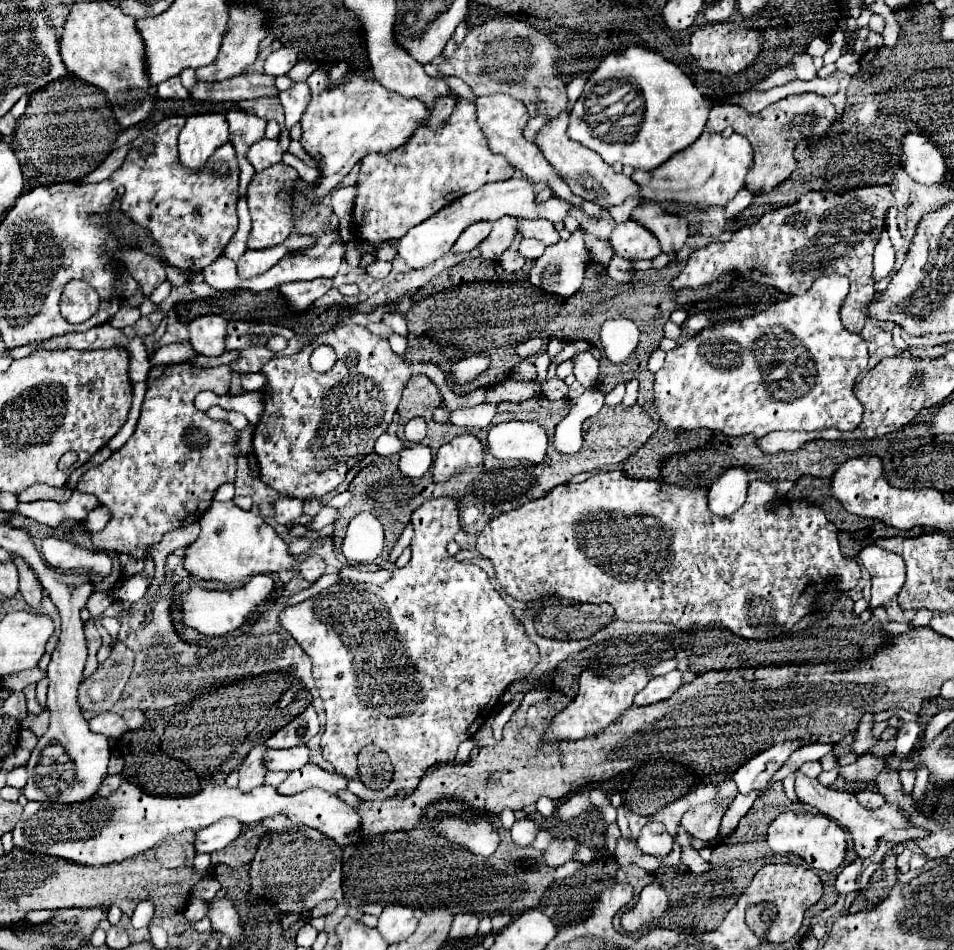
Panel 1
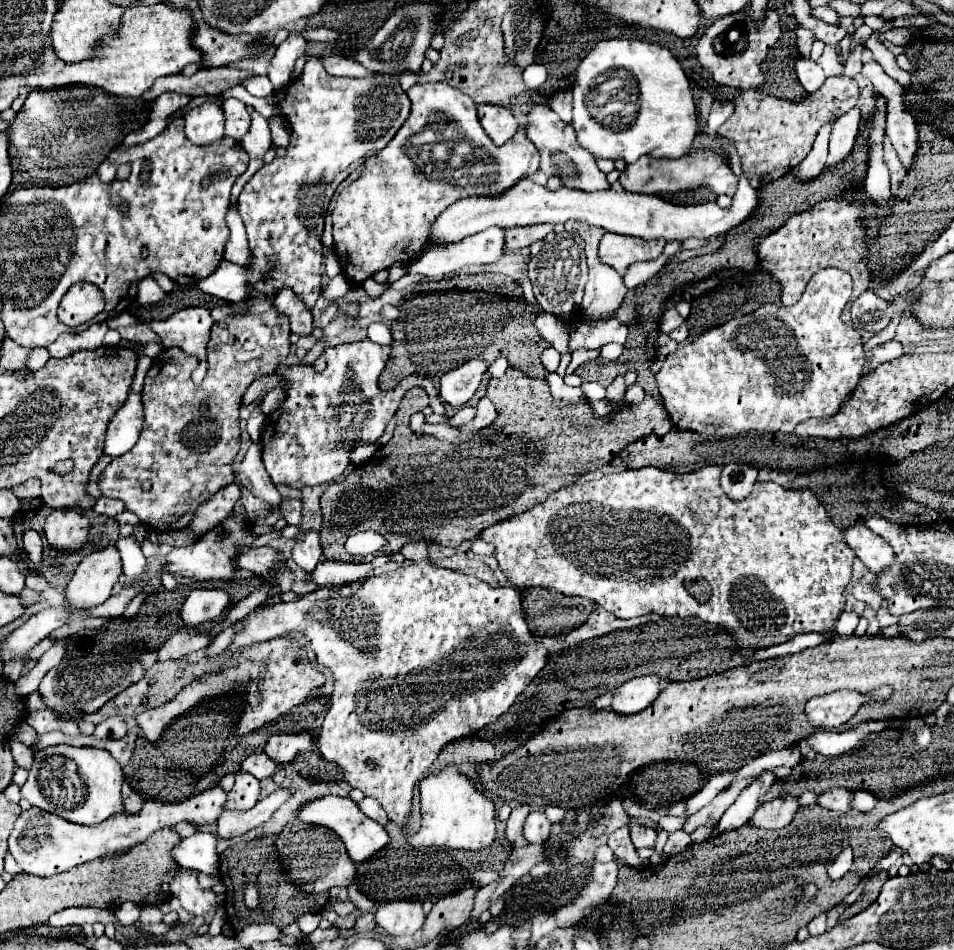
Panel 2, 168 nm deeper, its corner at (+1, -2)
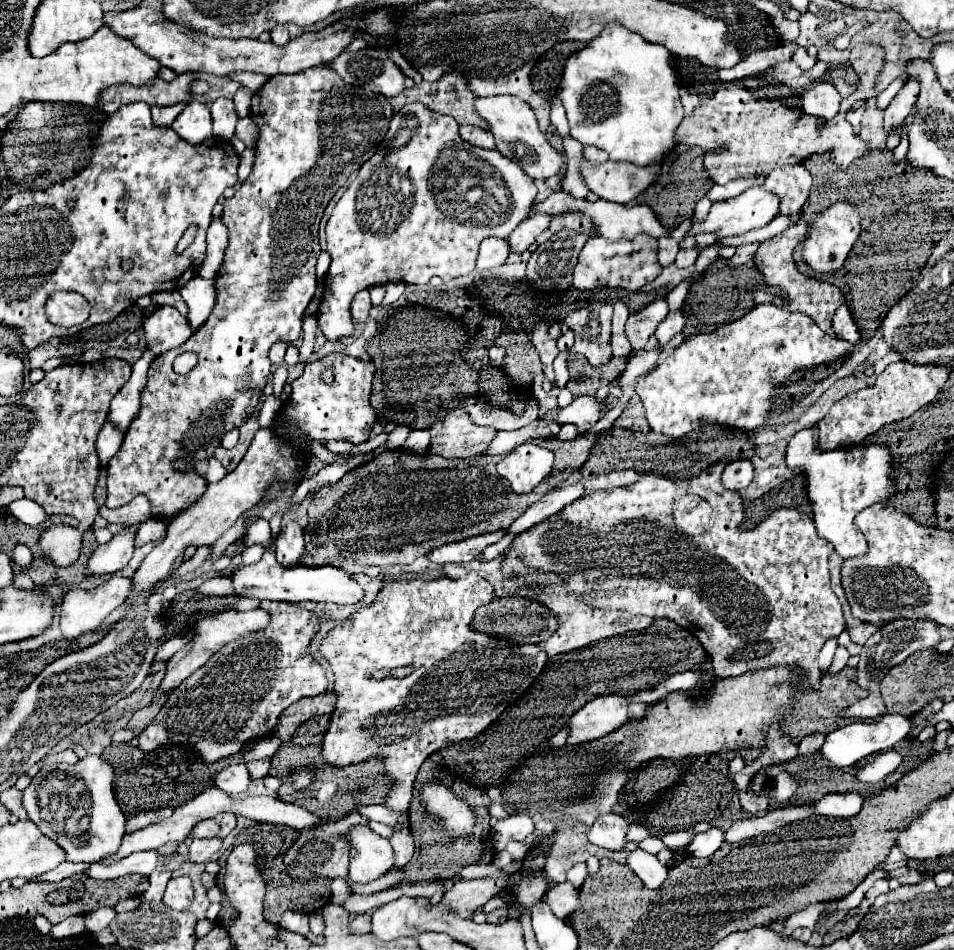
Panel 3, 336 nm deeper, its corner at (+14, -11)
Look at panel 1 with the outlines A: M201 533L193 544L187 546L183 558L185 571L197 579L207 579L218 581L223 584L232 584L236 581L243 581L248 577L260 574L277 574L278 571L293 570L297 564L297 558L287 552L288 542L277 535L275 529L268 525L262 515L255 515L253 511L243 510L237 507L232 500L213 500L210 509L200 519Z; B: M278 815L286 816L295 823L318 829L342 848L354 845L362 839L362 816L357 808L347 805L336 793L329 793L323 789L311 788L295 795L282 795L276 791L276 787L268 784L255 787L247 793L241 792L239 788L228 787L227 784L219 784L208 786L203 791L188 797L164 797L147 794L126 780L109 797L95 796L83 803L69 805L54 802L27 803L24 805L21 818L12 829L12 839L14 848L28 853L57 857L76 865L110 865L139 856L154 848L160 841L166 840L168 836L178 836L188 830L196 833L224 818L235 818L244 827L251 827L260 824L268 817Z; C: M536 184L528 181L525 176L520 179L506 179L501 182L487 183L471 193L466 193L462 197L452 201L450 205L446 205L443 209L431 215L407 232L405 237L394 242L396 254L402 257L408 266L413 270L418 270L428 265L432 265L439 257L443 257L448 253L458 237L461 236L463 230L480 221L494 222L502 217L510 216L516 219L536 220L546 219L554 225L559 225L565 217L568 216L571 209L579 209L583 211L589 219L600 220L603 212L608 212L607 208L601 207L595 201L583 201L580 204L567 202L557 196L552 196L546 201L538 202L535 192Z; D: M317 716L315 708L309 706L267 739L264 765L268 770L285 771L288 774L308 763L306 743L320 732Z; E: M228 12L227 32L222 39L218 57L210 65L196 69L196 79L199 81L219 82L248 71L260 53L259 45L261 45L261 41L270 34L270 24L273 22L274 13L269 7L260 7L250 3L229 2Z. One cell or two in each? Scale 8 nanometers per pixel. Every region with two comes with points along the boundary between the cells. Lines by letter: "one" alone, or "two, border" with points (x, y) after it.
A: one
B: one
C: one
D: two, border (305, 745), (300, 744), (289, 748), (268, 748)
E: one

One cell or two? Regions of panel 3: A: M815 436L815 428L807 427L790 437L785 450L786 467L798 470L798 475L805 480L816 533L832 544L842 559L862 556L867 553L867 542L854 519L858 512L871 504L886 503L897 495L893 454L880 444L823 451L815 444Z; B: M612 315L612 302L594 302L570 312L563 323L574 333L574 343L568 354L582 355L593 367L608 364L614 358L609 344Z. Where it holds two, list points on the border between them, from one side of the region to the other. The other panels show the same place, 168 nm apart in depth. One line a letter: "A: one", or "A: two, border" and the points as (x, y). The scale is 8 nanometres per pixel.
A: one
B: one

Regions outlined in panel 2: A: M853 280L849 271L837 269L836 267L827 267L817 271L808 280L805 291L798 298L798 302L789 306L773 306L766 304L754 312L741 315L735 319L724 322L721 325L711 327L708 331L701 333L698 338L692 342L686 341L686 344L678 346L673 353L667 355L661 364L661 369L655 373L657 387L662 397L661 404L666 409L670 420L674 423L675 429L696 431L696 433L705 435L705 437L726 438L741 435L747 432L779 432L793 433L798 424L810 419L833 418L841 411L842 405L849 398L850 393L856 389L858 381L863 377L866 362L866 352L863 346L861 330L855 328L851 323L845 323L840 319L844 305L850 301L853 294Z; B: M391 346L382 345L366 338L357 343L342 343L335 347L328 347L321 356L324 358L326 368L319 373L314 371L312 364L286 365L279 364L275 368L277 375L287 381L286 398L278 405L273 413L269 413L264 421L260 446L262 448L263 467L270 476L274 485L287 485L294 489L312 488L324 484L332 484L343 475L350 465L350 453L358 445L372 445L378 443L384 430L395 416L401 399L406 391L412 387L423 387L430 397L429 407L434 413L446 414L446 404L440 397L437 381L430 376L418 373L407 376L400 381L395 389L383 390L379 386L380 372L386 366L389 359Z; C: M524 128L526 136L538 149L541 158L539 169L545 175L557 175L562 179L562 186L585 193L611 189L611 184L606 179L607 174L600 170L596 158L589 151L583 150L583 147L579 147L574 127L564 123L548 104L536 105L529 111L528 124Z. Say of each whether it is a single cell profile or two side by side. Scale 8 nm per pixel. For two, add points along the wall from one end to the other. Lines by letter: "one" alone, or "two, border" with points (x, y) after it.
A: one
B: one
C: one

